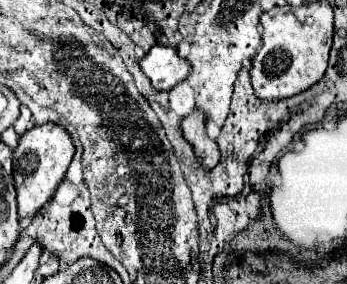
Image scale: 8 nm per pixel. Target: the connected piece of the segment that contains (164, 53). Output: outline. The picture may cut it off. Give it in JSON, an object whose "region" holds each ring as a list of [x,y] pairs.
{"region":[[[160,44],[152,46],[146,52],[146,56],[140,60],[140,68],[156,90],[172,90],[190,72],[188,60],[180,58],[176,48]]]}

